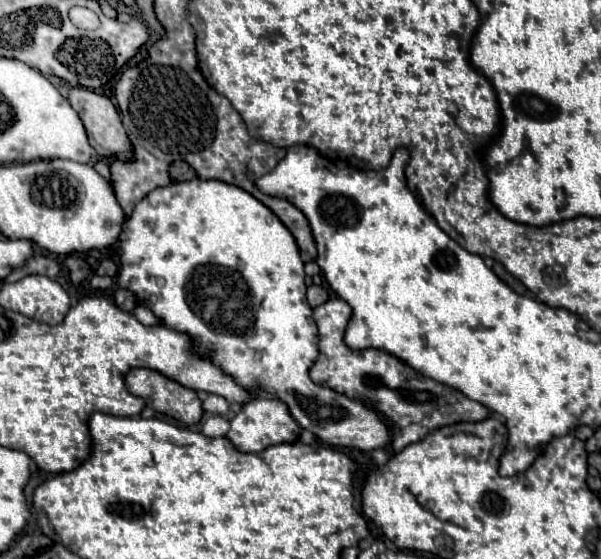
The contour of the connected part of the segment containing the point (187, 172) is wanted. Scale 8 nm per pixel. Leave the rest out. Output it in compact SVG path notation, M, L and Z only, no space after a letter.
M184 162L184 166L182 164L172 166L170 174L172 174L172 180L192 180L192 178L196 178L194 168L190 164L186 164L186 162Z

